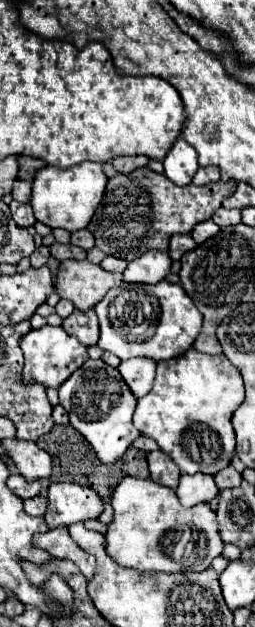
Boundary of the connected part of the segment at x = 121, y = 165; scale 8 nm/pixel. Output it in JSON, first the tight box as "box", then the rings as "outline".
{"box":[113,155,149,173],"outline":[[[133,155],[133,157],[115,157],[113,159],[113,167],[117,169],[117,173],[129,173],[135,171],[139,167],[145,167],[149,163],[149,157],[145,155]]]}

